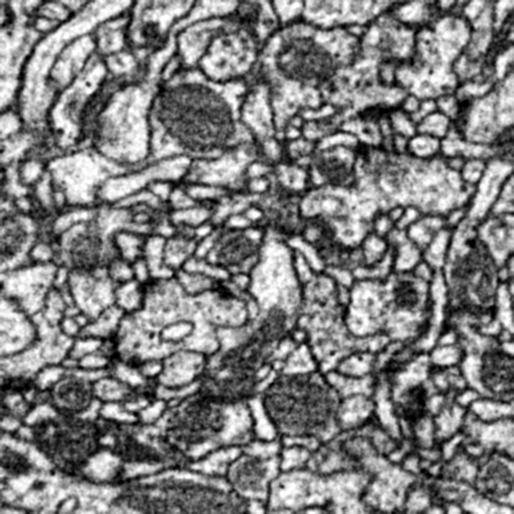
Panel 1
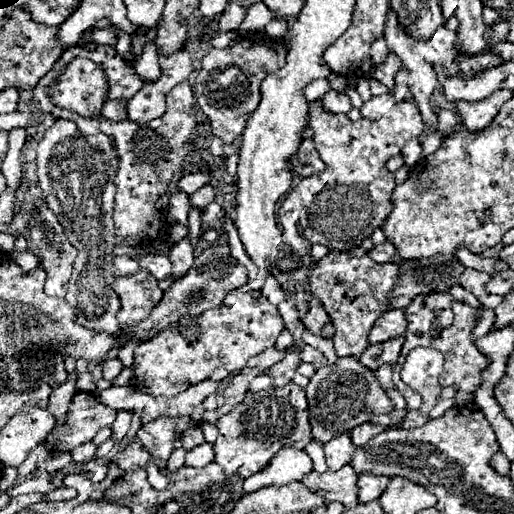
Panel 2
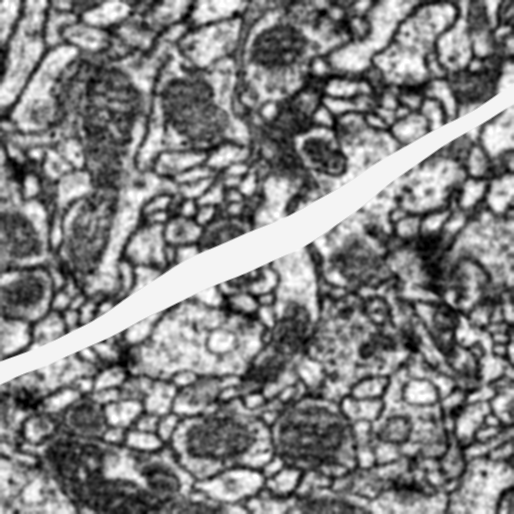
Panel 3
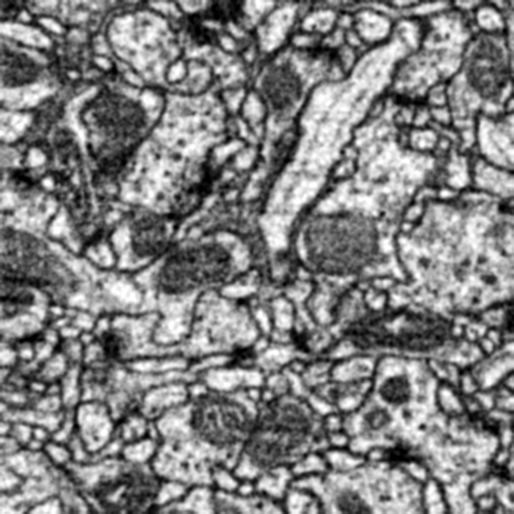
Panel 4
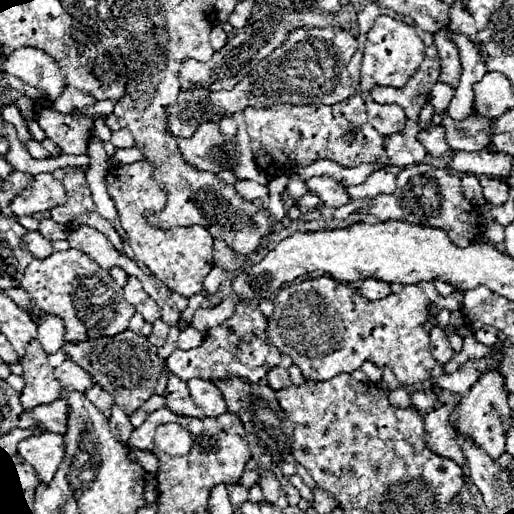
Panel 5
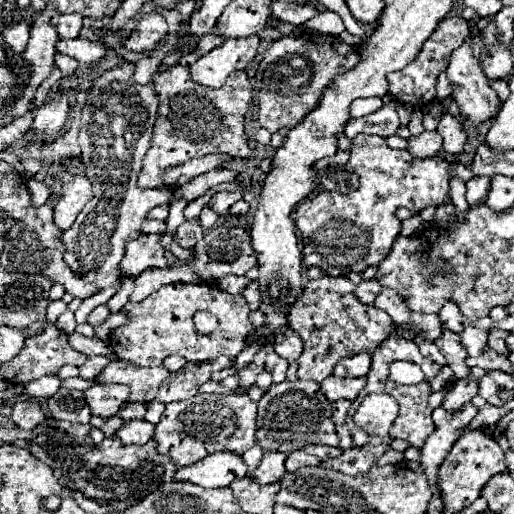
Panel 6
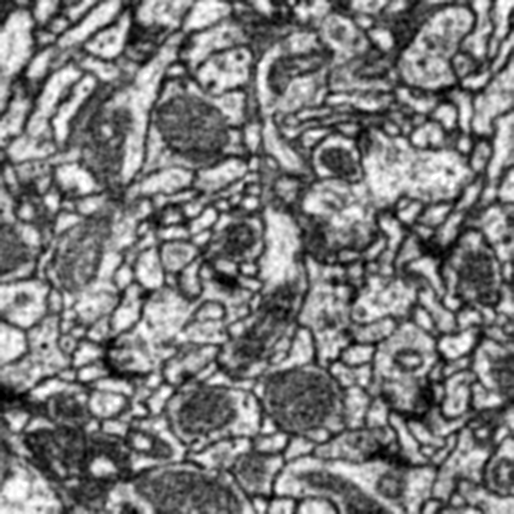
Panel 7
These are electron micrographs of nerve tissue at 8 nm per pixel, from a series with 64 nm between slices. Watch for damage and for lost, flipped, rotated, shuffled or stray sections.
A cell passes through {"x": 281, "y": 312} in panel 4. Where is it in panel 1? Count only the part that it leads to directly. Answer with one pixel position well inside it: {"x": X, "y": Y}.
{"x": 301, "y": 362}

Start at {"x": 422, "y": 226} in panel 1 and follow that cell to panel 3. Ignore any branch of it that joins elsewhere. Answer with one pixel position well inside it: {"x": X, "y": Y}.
{"x": 431, "y": 226}

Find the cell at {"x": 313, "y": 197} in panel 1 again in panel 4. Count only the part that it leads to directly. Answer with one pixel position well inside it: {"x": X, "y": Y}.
{"x": 348, "y": 236}

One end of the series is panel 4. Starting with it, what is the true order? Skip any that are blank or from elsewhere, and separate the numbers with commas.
4, 5, 2, 6, 3, 7, 1

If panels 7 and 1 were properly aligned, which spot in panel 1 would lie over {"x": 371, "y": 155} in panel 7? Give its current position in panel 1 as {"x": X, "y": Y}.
{"x": 367, "y": 166}

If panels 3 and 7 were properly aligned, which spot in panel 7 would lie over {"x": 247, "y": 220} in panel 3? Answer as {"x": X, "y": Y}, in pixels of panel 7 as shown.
{"x": 252, "y": 216}

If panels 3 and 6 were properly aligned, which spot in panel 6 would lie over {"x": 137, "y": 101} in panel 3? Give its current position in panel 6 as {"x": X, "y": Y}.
{"x": 141, "y": 112}

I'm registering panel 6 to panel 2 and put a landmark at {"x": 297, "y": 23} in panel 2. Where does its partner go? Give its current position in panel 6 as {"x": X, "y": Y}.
{"x": 371, "y": 39}

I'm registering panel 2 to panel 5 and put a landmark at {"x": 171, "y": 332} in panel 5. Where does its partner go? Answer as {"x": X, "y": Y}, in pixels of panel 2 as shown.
{"x": 318, "y": 350}

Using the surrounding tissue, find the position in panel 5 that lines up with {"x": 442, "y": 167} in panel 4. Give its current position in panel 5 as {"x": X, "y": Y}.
{"x": 426, "y": 375}

